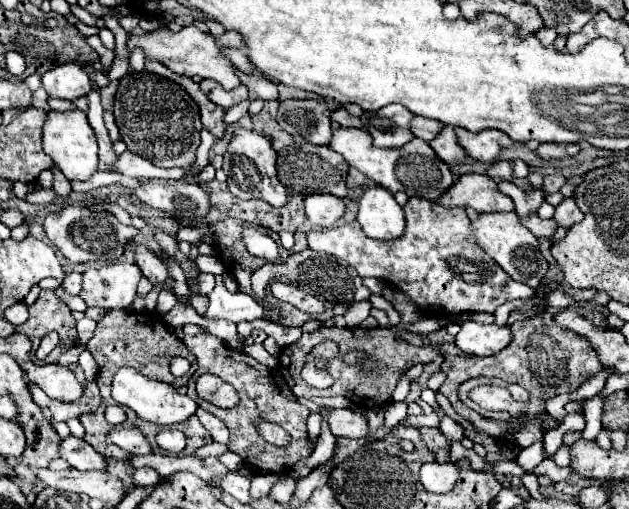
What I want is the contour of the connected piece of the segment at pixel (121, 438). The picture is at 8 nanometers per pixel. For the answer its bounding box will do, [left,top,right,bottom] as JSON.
[106,426,152,456]

